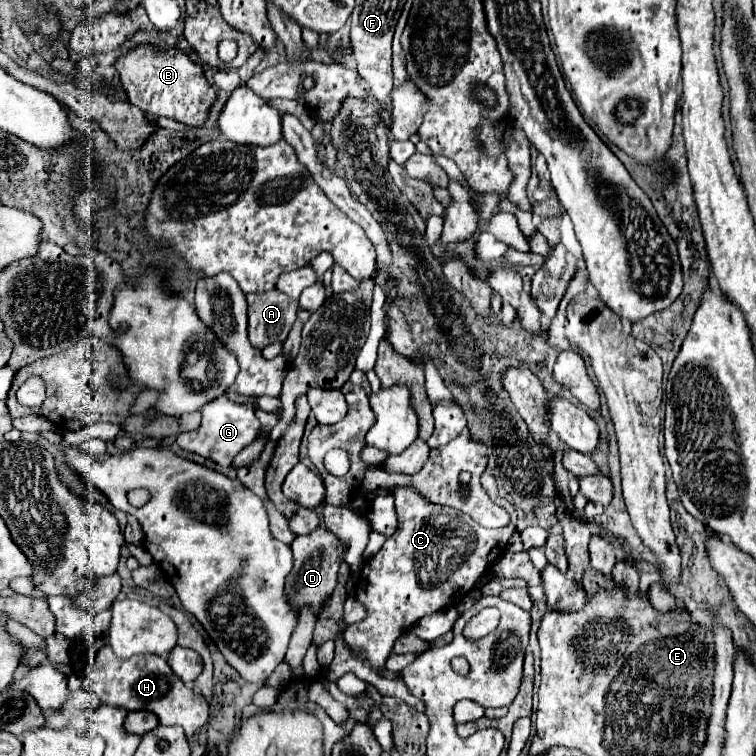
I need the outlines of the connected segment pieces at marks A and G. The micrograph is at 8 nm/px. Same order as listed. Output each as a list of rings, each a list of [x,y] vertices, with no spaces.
[[[280,291],[250,293],[248,299],[248,337],[258,349],[268,343],[284,341],[296,321],[298,301],[284,297]]]
[[[220,395],[202,407],[200,427],[195,431],[181,433],[177,436],[176,443],[186,451],[200,453],[204,457],[214,459],[218,465],[230,465],[232,459],[256,439],[258,431],[260,431],[260,421],[254,415],[252,403],[238,405],[232,403],[226,395]]]

